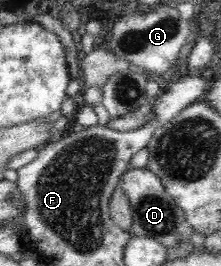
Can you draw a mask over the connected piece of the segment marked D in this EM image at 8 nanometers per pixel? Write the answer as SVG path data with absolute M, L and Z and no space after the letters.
M131 168L123 176L120 187L130 202L130 210L134 219L132 234L141 238L152 238L167 249L171 246L179 246L183 242L189 242L189 238L193 236L193 229L187 225L185 215L165 193L163 184L151 170Z

